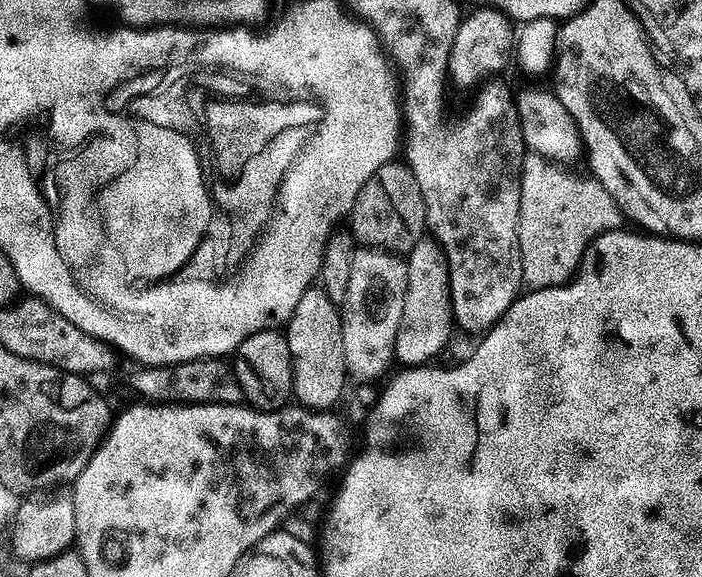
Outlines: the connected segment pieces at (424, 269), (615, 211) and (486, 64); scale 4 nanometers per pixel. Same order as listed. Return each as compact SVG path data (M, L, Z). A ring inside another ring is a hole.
M425 238L407 253L408 281L406 282L406 302L402 322L396 335L395 359L404 366L424 366L448 344L454 333L452 299L448 297L448 261L440 245L431 238Z
M535 154L525 155L522 183L520 185L520 225L518 242L520 243L520 265L524 275L524 284L529 289L556 288L573 279L580 260L588 249L588 243L604 232L615 232L621 227L622 215L618 205L603 189L596 179L576 181L571 171L565 170L555 162L549 162Z
M477 6L465 15L458 26L448 66L451 83L460 88L475 89L481 82L500 74L514 60L514 24L499 8Z

